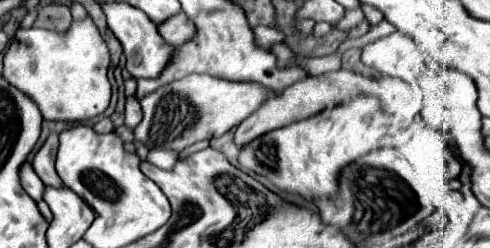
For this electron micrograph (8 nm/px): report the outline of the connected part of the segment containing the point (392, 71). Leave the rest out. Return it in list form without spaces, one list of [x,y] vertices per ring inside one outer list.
[[[394,31],[392,35],[366,45],[362,49],[362,63],[380,75],[412,81],[420,73],[424,57],[410,37]]]

